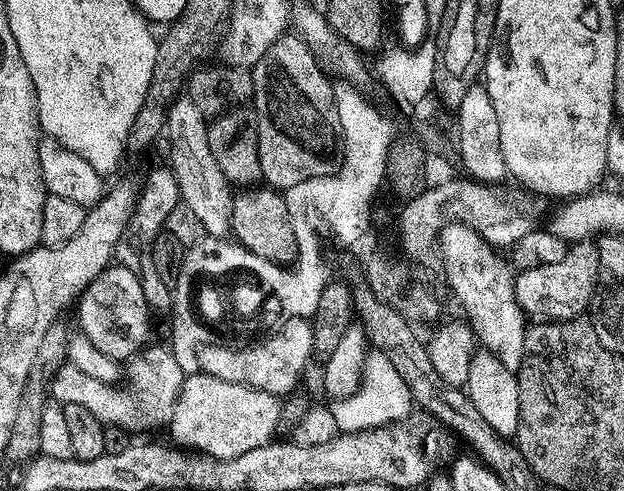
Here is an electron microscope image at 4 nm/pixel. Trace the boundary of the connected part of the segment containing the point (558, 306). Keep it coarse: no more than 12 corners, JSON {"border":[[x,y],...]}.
{"border":[[590,240],[524,269],[515,299],[532,322],[586,314],[599,274]]}

